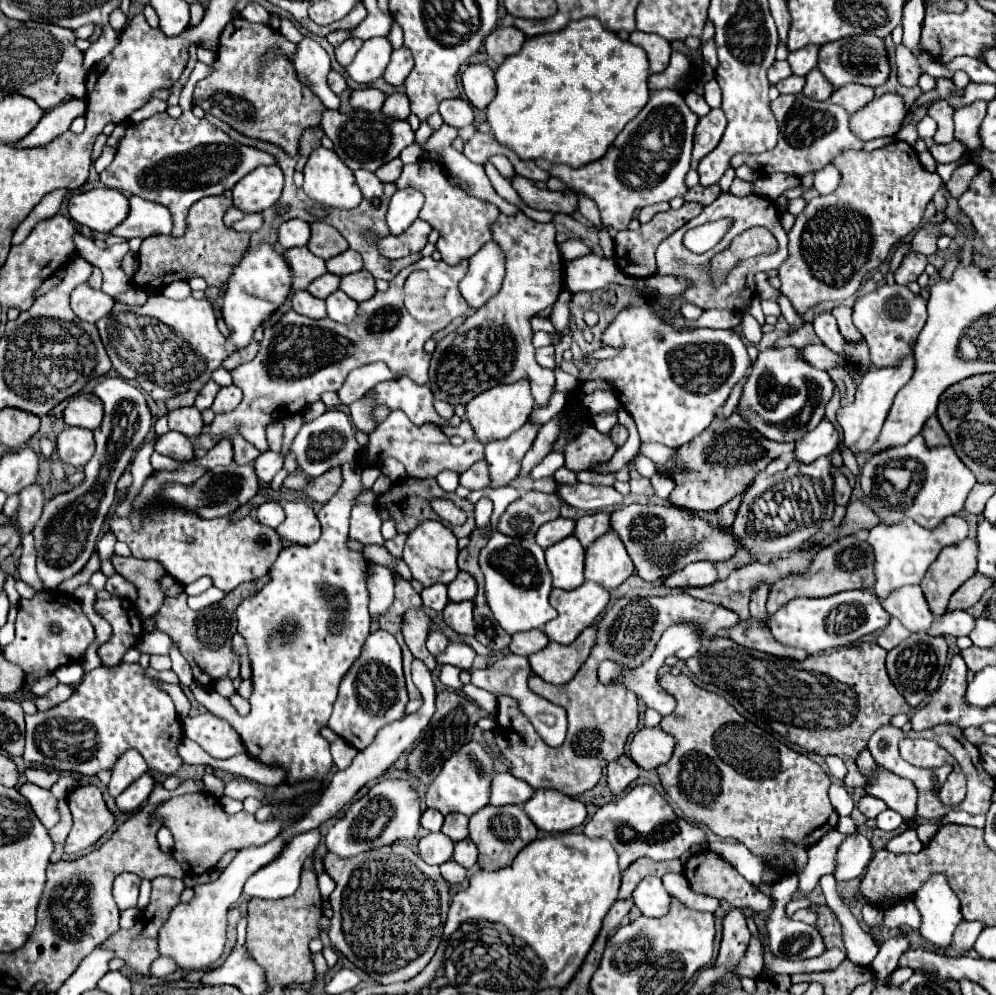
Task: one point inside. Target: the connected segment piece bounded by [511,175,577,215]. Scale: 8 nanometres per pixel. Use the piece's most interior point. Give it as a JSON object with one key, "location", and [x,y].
{"location":[557,201]}

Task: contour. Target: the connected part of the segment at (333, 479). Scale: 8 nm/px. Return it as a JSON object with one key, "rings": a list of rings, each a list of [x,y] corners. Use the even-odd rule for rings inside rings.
{"rings":[[[333,467],[333,471],[327,471],[325,475],[317,477],[317,479],[311,479],[305,487],[303,487],[303,493],[317,501],[317,503],[325,503],[331,499],[331,495],[335,495],[335,491],[341,487],[341,469],[339,467]]]}

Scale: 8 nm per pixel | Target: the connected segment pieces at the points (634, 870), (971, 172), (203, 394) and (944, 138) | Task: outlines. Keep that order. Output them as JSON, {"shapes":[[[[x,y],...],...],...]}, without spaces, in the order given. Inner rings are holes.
{"shapes":[[[[637,859],[625,873],[623,873],[623,879],[621,879],[621,891],[619,891],[619,897],[625,899],[633,893],[633,889],[637,887],[637,883],[641,879],[645,879],[647,875],[655,875],[655,877],[663,877],[665,873],[679,873],[679,859],[673,859],[673,861],[653,861],[653,859]]],[[[967,163],[967,165],[955,169],[953,175],[951,175],[951,179],[945,183],[949,195],[955,197],[955,199],[959,199],[965,193],[965,189],[969,187],[971,179],[977,175],[977,171],[979,171],[979,165],[975,165],[975,163]]],[[[209,381],[209,383],[199,391],[197,401],[195,401],[195,407],[197,407],[199,411],[209,409],[209,407],[213,405],[213,399],[215,399],[215,395],[217,395],[217,391],[219,391],[219,389],[221,389],[221,387],[219,387],[215,381]]],[[[947,101],[933,103],[929,107],[929,117],[937,121],[937,133],[935,133],[935,143],[951,143],[953,141],[953,107]]]]}

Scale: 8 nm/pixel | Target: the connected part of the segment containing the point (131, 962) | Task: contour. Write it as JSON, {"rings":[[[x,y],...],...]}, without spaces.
{"rings":[[[159,877],[159,879],[153,879],[151,903],[149,903],[149,907],[141,913],[141,917],[137,919],[137,923],[135,923],[131,929],[127,929],[127,931],[125,931],[125,929],[119,929],[117,933],[113,933],[101,947],[103,947],[103,949],[109,949],[109,951],[113,951],[117,957],[125,959],[127,967],[133,969],[135,973],[147,975],[151,963],[159,957],[159,951],[157,951],[159,927],[167,921],[171,909],[179,903],[179,895],[181,895],[183,889],[185,889],[185,885],[183,885],[181,879],[175,879],[175,877]]]}

